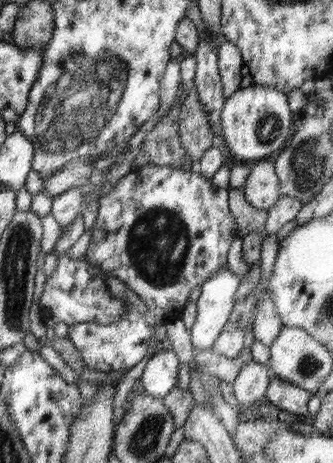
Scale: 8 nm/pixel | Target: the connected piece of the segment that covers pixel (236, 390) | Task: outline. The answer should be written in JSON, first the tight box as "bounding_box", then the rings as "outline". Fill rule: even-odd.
{"bounding_box":[233,359,273,406],"outline":[[[254,359],[246,363],[233,382],[233,393],[239,404],[249,406],[264,398],[270,378],[273,376],[272,371],[266,365]]]}

